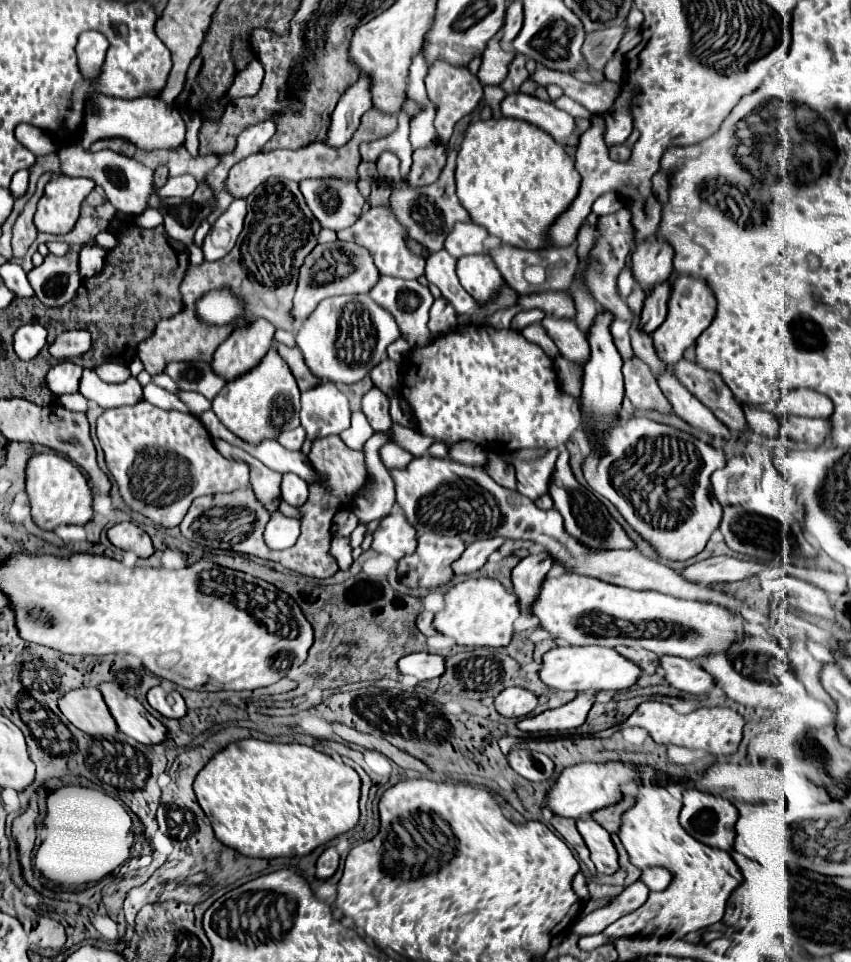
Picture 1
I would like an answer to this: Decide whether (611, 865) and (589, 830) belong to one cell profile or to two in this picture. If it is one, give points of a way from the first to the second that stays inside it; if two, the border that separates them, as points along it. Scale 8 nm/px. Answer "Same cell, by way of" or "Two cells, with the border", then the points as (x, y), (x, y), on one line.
Same cell, by way of (607, 846)

